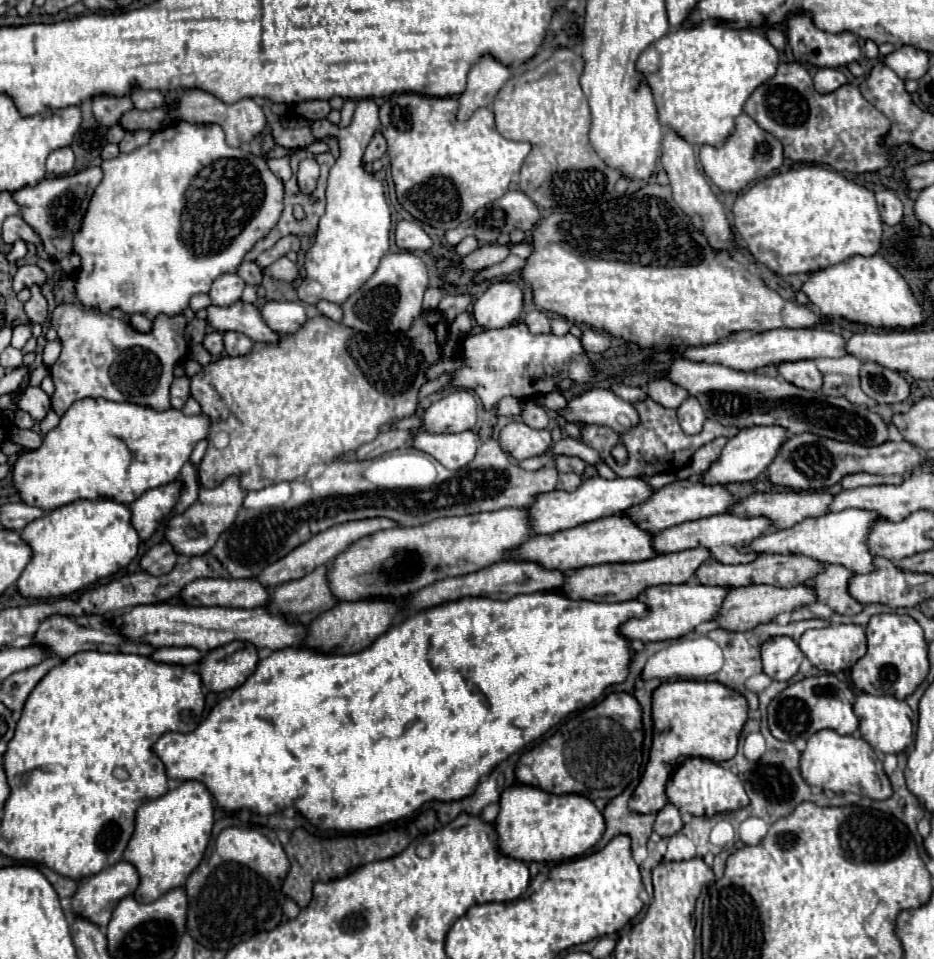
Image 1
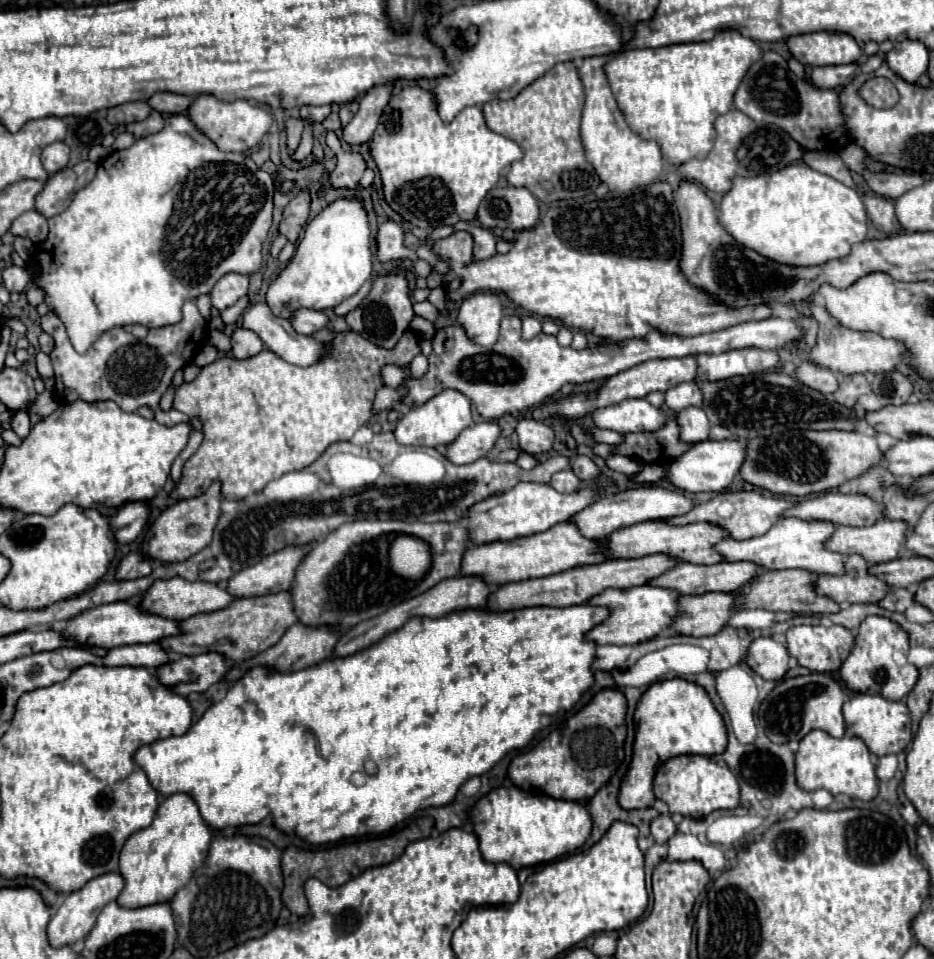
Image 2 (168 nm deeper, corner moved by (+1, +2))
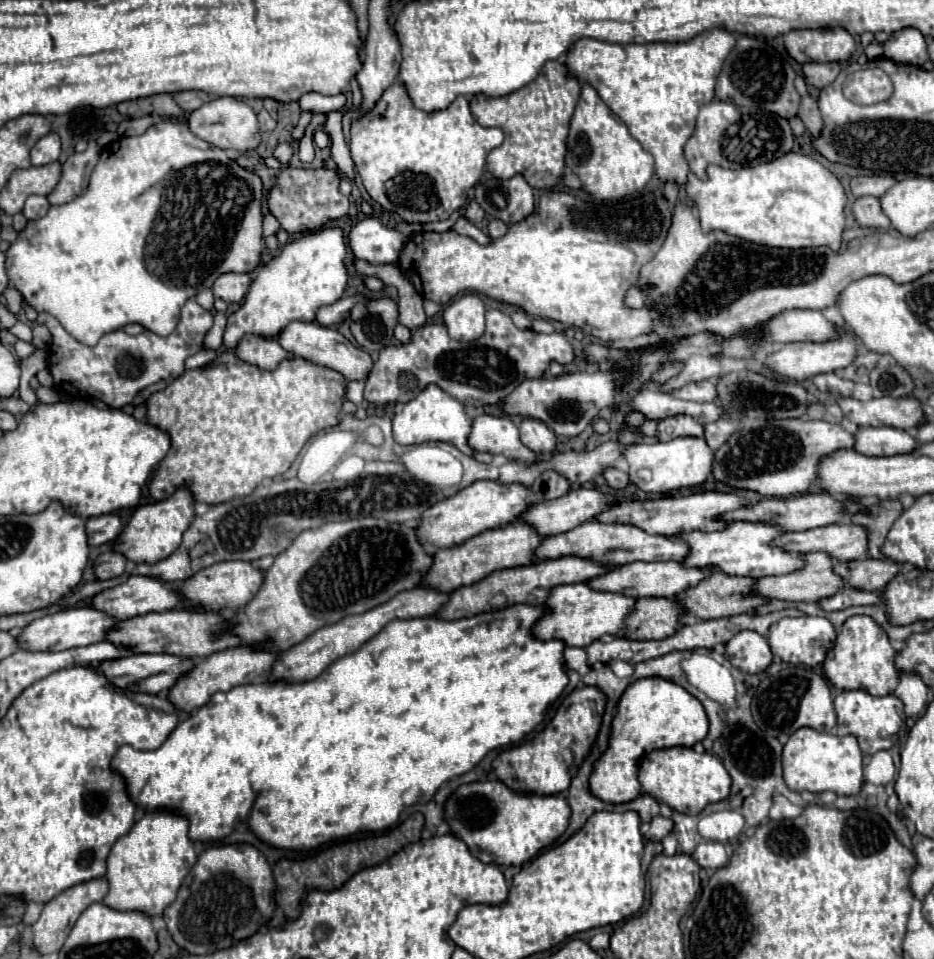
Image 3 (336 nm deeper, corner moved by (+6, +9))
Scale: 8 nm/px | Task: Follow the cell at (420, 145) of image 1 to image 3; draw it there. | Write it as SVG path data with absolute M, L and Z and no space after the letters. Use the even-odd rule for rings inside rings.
M395 83L383 93L383 97L377 101L373 111L353 121L349 149L367 193L385 211L397 213L407 223L425 225L431 221L449 219L453 211L459 211L467 205L467 193L481 179L487 163L487 155L495 147L499 147L503 139L505 135L501 129L481 127L473 119L469 111L469 101L463 95L459 95L447 109L427 113L413 105L403 83Z

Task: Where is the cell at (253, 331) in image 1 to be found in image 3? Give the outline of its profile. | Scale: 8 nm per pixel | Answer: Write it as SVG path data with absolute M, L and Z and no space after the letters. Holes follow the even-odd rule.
M303 321L289 323L277 335L277 341L287 353L291 353L295 357L303 357L303 359L307 359L311 363L317 363L317 365L325 365L325 367L337 369L347 379L363 379L373 367L373 361L371 361L371 357L365 351L353 347L339 331L335 331L331 327L317 325L317 323L303 323Z

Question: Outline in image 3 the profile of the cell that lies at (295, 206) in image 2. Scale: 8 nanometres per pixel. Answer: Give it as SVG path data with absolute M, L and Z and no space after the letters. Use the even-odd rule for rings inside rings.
M283 169L277 185L269 191L269 211L277 217L287 233L313 231L331 219L339 219L349 211L349 199L339 191L341 177L337 169Z

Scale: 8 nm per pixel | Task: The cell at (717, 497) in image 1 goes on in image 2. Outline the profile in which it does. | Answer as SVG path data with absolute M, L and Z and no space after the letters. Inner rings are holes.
M634 488L634 490L618 492L614 496L598 498L590 506L586 506L584 510L576 512L570 518L570 522L580 530L580 534L584 534L584 538L602 540L610 532L614 532L622 526L632 526L632 524L646 522L646 520L660 520L660 518L680 516L680 514L686 514L692 506L694 506L694 502L688 500L684 494L680 494L678 490L670 490L670 488Z

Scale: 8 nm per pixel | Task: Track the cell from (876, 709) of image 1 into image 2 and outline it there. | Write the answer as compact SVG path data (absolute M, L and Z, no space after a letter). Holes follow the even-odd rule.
M854 694L848 702L844 702L842 714L844 714L846 726L854 732L854 736L864 740L868 750L872 754L876 754L876 756L898 754L912 740L912 734L910 734L910 710L908 710L908 706L904 702L890 702L890 700L886 700L886 698L878 696L878 694L874 694L874 696L870 696L870 694Z

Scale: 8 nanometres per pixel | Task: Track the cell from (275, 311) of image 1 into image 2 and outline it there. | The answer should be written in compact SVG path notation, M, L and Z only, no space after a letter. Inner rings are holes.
M296 310L292 324L300 334L314 334L316 330L322 330L328 324L328 314L318 310Z

